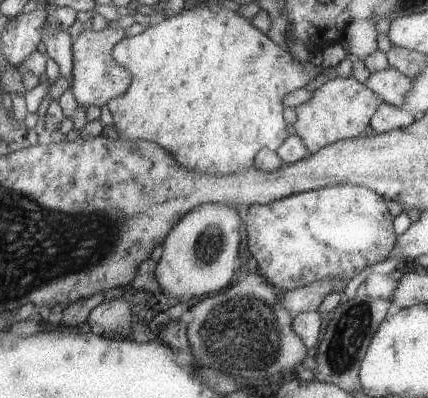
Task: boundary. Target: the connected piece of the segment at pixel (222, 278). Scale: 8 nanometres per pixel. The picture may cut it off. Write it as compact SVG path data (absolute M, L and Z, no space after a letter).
M203 203L186 212L169 231L162 243L162 254L156 262L155 276L160 290L171 296L190 298L225 289L235 272L239 248L239 214L235 207Z

